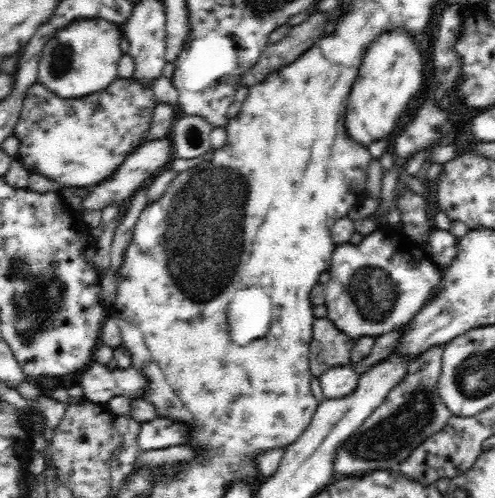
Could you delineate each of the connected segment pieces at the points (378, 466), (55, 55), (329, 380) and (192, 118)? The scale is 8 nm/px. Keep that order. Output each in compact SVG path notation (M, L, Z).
M443 345L432 346L408 366L406 378L394 386L385 401L374 409L359 430L354 432L334 456L333 473L337 478L357 476L374 470L391 470L399 466L424 440L427 440L449 422L453 415L439 399L437 378L441 373Z
M102 18L75 19L58 29L42 47L38 82L64 98L80 98L106 90L119 78L118 62L124 56L120 49L122 37L123 31L114 22Z
M351 364L334 365L318 377L324 398L333 399L350 394L356 388L359 374Z
M185 114L175 119L169 134L175 157L196 158L212 148L212 130L214 125L200 115Z

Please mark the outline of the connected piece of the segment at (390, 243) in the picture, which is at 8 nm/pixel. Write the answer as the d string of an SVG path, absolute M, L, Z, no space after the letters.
M388 225L365 235L357 245L348 242L335 246L328 270L330 280L324 284L327 317L338 330L354 341L366 336L375 338L409 324L425 306L433 286L440 285L442 278L436 266L434 260L424 251L423 243L414 241L408 234L402 234Z

